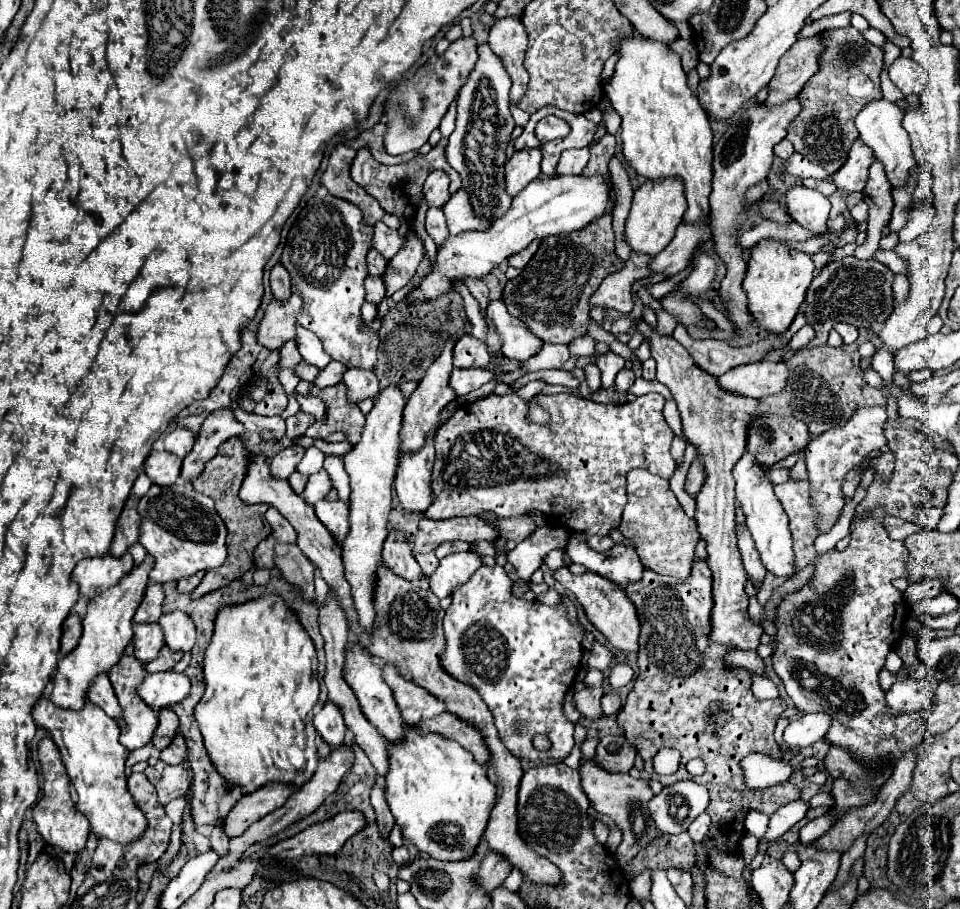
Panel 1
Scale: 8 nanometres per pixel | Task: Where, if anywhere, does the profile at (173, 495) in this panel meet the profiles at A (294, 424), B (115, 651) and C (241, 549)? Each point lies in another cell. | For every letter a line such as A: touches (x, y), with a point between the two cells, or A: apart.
A: apart
B: touches (152, 567)
C: touches (221, 518)

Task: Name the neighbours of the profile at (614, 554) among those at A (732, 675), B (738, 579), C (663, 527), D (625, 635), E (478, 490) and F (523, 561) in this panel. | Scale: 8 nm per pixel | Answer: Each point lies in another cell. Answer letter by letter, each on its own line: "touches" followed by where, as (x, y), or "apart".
A: touches (635, 582)
B: apart
C: touches (639, 559)
D: touches (606, 579)
E: touches (578, 533)
F: touches (568, 539)

